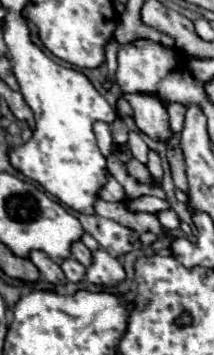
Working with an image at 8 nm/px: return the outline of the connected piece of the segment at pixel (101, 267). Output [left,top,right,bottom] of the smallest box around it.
[86,249,126,285]

